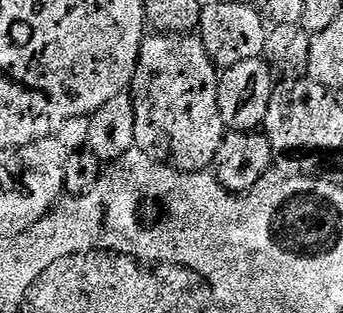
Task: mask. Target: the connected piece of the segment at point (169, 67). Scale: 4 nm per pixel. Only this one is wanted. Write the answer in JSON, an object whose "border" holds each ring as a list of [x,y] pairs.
{"border":[[[197,35],[144,36],[129,90],[135,106],[134,148],[182,173],[210,170],[225,136],[218,109],[220,76]]]}

